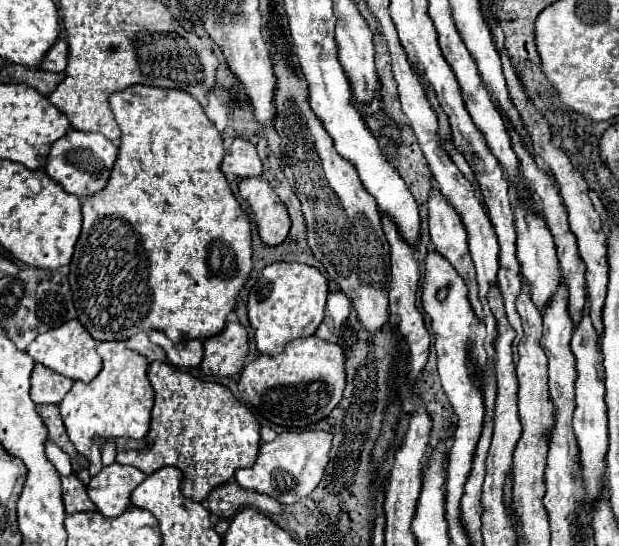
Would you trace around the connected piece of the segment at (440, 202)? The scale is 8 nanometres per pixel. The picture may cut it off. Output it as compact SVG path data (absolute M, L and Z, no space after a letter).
M432 183L432 191L430 191L430 199L428 199L428 231L430 231L430 239L434 243L434 247L454 265L454 269L460 273L460 277L464 279L466 287L468 287L468 299L470 305L474 309L474 313L484 319L484 311L482 311L482 303L478 299L478 283L476 283L476 273L474 273L474 263L470 259L468 253L468 235L464 229L464 223L460 219L460 215L456 213L456 209L446 201L446 197L440 193L440 189L436 187L436 183Z

